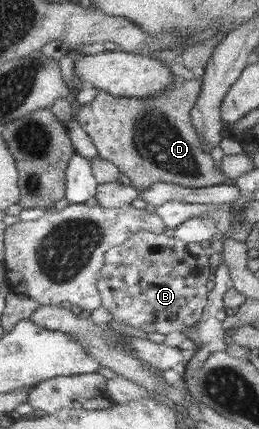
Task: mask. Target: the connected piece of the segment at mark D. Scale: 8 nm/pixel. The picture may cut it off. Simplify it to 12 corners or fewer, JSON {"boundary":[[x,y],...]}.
{"boundary":[[202,79],[98,92],[74,119],[140,192],[229,183],[192,111]]}

